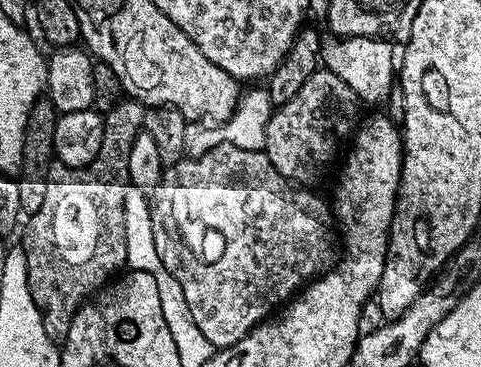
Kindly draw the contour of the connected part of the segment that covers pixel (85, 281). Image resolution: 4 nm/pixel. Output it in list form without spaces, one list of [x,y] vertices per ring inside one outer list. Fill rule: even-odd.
[[[130,97],[120,98],[118,103],[114,103],[103,115],[103,140],[99,150],[101,164],[103,163],[104,169],[108,172],[103,171],[98,175],[95,169],[83,169],[78,172],[79,179],[48,182],[41,209],[37,209],[37,213],[33,213],[26,220],[27,232],[23,235],[21,250],[25,253],[29,293],[41,313],[41,325],[45,325],[45,333],[49,333],[53,340],[62,341],[66,337],[75,312],[120,270],[119,266],[122,268],[127,262],[127,242],[123,236],[123,191],[117,184],[110,183],[110,179],[111,175],[117,174],[118,171],[119,174],[126,172],[129,165],[129,149],[133,147],[137,133],[143,130],[146,112],[147,107],[144,104]]]

